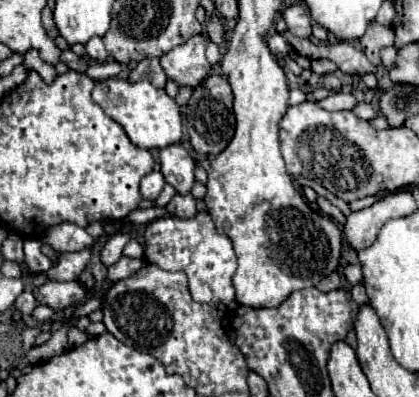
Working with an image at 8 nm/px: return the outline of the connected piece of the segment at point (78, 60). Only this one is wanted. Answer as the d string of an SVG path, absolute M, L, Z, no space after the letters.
M66 49L66 51L62 51L62 55L60 55L60 61L64 61L72 71L86 71L90 65L88 65L88 57L78 57L76 53L72 53L70 49Z

